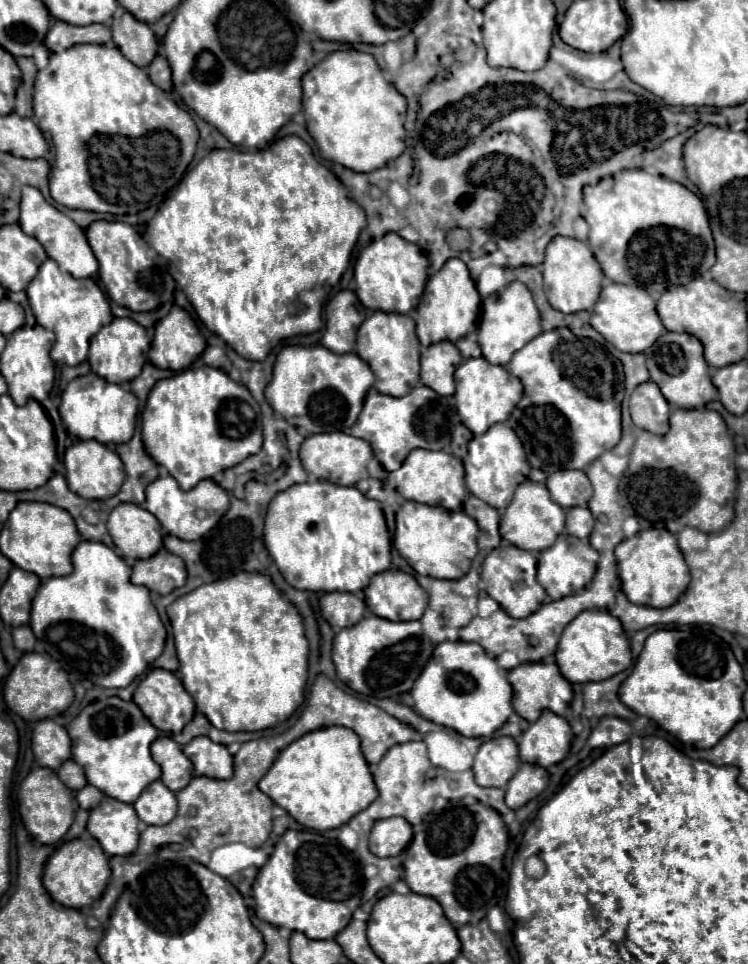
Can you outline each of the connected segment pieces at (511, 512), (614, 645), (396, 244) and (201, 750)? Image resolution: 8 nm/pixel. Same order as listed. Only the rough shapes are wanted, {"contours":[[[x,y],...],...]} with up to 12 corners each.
{"contours":[[[545,484],[517,486],[499,530],[539,552],[565,530],[565,512]],[[585,610],[561,634],[557,666],[569,682],[629,668],[623,626]],[[399,234],[355,262],[355,294],[369,310],[407,314],[429,260]],[[207,736],[183,746],[195,776],[229,780],[233,756]]]}

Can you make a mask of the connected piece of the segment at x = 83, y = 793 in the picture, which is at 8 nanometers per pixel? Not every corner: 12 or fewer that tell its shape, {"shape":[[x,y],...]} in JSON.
{"shape":[[89,786],[77,792],[77,804],[83,810],[97,808],[103,792]]}

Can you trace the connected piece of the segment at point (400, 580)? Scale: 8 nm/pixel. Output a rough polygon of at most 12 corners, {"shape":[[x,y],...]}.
{"shape":[[401,570],[365,588],[367,608],[385,620],[419,620],[429,594]]}

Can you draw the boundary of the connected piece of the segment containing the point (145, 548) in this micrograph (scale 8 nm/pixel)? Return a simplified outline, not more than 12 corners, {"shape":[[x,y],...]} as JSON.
{"shape":[[137,504],[107,520],[123,558],[151,558],[163,546],[159,520]]}

